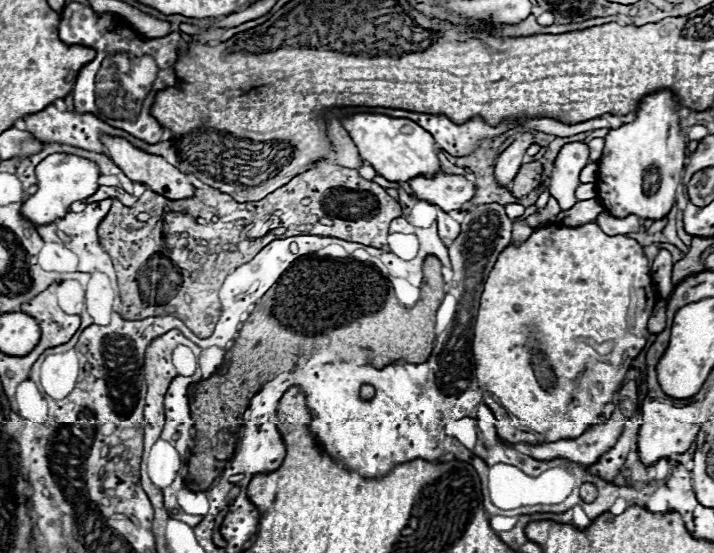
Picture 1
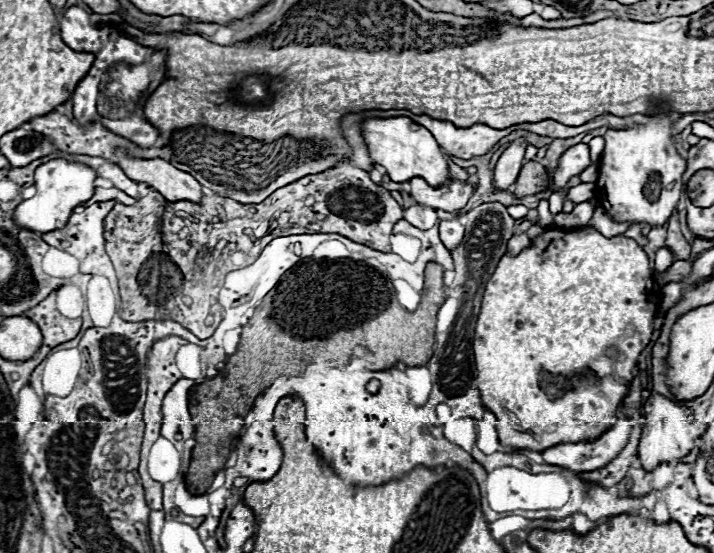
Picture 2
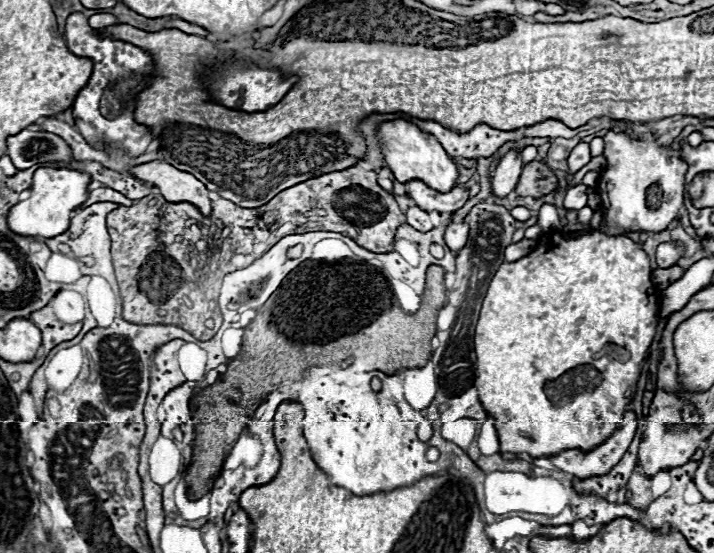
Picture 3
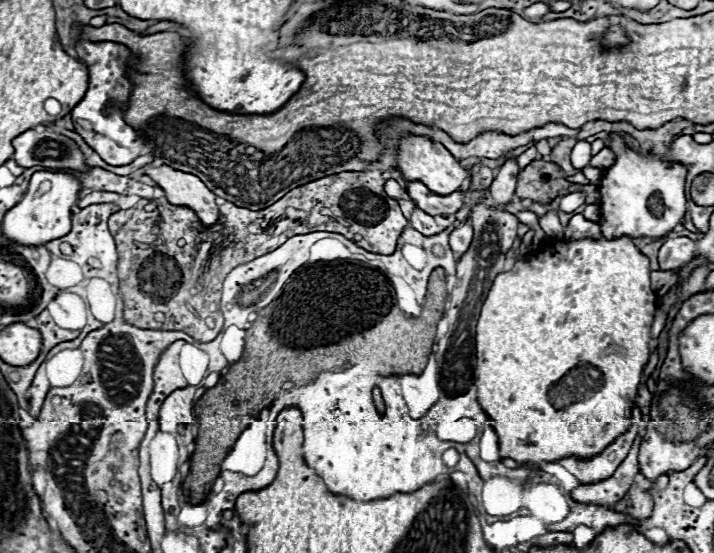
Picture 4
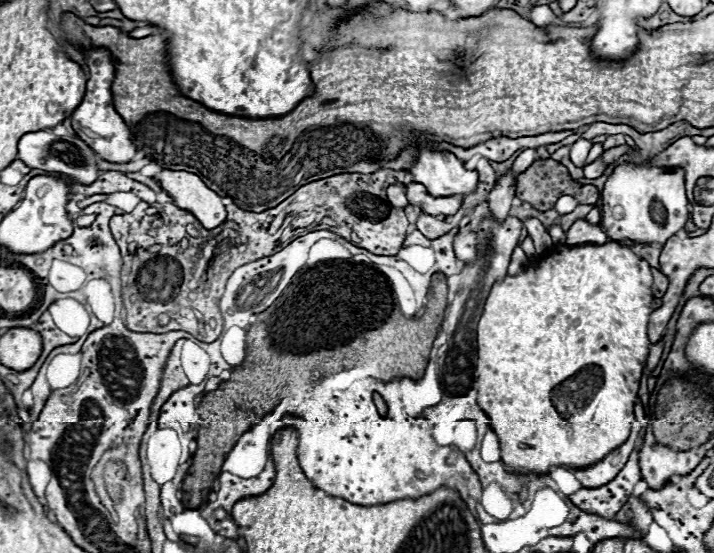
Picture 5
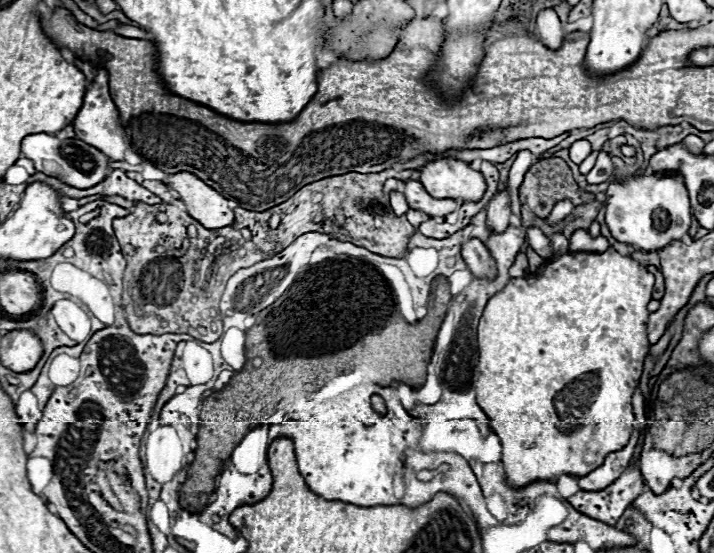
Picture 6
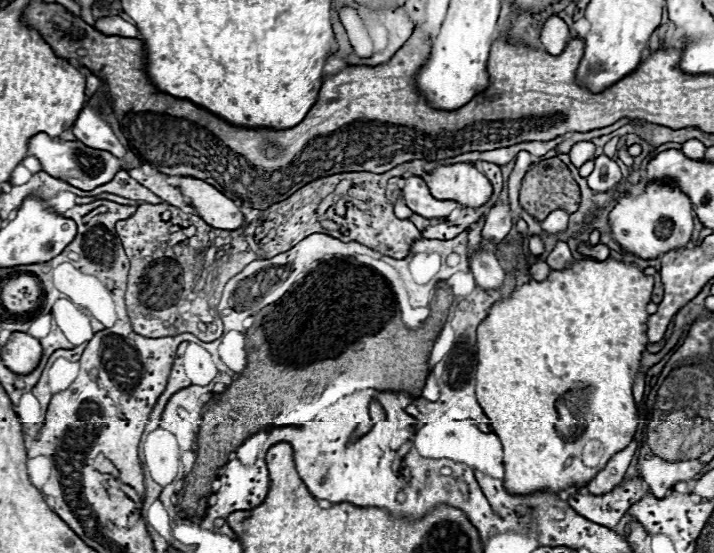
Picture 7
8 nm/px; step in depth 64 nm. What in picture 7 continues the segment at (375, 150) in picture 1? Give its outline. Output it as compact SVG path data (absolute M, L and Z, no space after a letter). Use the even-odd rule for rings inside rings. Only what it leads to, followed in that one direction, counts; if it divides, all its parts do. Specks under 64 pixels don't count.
M472 164L440 166L428 176L434 198L458 202L462 208L480 208L492 196L492 184Z

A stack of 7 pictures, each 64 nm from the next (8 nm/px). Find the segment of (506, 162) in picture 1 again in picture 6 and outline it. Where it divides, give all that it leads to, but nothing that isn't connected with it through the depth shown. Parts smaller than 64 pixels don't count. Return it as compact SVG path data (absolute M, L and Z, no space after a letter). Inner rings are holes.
M508 190L498 192L490 200L486 210L488 210L488 220L486 220L488 230L496 232L496 234L502 234L508 228L508 220L510 220L510 196L508 196Z

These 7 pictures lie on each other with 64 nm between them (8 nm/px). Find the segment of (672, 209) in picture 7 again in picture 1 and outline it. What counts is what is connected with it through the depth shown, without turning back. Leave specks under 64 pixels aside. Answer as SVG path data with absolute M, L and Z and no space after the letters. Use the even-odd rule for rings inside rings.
M660 90L656 94L650 94L642 98L638 108L638 118L630 124L624 124L620 128L612 128L606 136L606 148L600 158L600 170L598 170L598 198L602 206L616 218L626 218L630 214L642 218L642 220L662 220L674 200L676 200L676 188L682 180L684 172L684 132L680 130L680 118L678 118L678 100L672 92ZM648 174L658 176L658 190L656 194L644 192L644 178Z

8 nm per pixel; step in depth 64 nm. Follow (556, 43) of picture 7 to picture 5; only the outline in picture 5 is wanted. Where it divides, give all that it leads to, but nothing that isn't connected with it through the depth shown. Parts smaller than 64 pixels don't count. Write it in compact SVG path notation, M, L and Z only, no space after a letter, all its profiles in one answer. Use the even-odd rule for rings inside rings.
M536 6L530 12L530 22L534 22L538 28L548 28L548 26L556 26L558 18L554 16L554 12L548 6Z

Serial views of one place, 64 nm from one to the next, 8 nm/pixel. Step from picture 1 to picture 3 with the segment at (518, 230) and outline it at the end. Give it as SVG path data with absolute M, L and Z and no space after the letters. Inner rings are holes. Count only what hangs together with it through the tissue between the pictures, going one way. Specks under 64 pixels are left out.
M522 238L518 244L510 244L506 248L506 262L516 262L518 258L526 256L534 246L534 240L528 240L528 238Z

